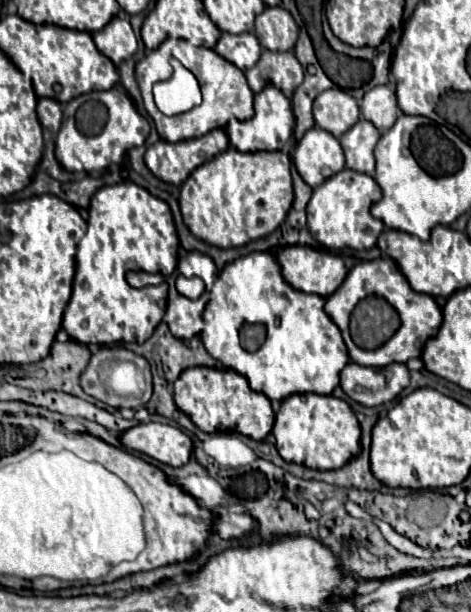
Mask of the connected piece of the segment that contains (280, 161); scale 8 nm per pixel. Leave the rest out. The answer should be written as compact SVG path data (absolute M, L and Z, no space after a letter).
M229 148L209 162L201 164L193 174L183 182L181 186L181 214L183 222L189 226L189 230L209 242L211 246L219 248L233 248L233 246L245 246L251 240L263 238L271 234L289 212L289 206L293 204L293 184L291 184L291 160L285 152L239 152L235 148Z

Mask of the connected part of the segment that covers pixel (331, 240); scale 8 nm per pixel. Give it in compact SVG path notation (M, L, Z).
M351 168L341 170L333 178L325 180L321 186L313 190L313 196L307 204L307 224L311 234L327 248L353 248L353 250L369 250L377 244L377 238L383 230L383 222L371 216L371 206L379 202L383 196L379 184L373 176L355 172Z

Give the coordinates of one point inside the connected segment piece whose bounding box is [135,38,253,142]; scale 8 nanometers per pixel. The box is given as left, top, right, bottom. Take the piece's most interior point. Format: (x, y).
(226, 95)

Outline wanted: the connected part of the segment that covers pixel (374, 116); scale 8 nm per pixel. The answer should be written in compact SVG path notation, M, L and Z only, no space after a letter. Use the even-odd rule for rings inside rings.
M375 86L369 92L365 92L359 108L363 116L375 124L379 132L387 132L399 116L397 96L389 86Z

